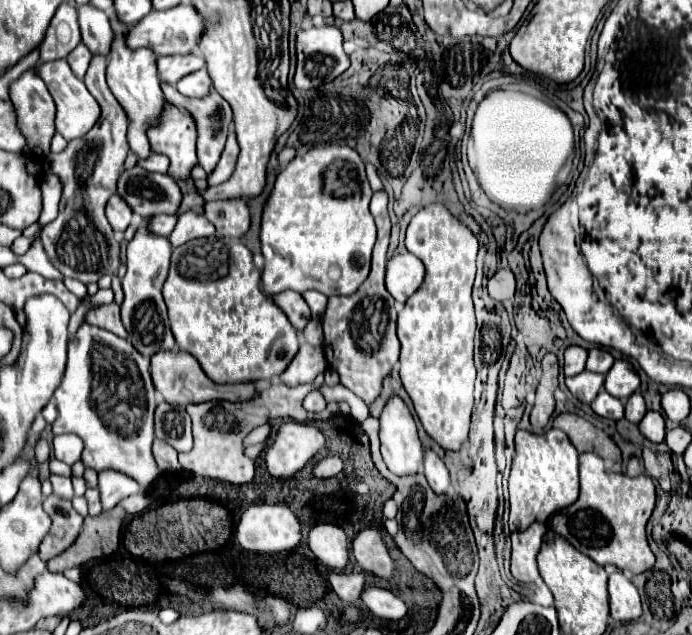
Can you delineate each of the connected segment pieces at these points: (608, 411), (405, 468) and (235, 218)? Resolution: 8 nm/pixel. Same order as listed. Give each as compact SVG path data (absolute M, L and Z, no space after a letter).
M601 390L597 398L591 402L591 408L609 420L621 420L623 418L623 404L615 396L611 396L607 390Z
M393 396L381 414L381 454L383 454L387 468L395 476L413 476L423 470L425 452L417 436L417 426L415 426L411 412L407 410L407 406L403 404L399 396Z
M227 198L227 200L211 200L203 204L205 218L223 234L241 238L249 230L249 208L245 198Z

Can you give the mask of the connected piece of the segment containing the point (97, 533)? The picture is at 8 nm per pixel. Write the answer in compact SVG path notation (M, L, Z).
M115 506L113 510L105 510L99 516L87 516L77 540L65 552L51 558L47 562L47 570L63 572L93 558L113 554L119 548L119 534L125 518L129 518L129 514L119 506Z

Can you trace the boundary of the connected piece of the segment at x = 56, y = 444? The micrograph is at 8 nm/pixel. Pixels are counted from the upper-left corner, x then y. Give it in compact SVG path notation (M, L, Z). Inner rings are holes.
M61 434L61 436L55 436L55 440L53 440L53 450L55 450L55 458L57 458L57 460L73 466L73 464L81 458L83 444L81 444L81 438L79 438L79 436Z

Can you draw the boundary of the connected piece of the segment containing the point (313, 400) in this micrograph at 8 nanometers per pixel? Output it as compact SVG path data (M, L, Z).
M311 390L309 394L307 394L307 398L305 398L305 408L309 410L309 412L321 412L321 410L325 410L325 406L327 406L327 402L325 402L325 398L323 398L323 394L319 392L319 390Z

